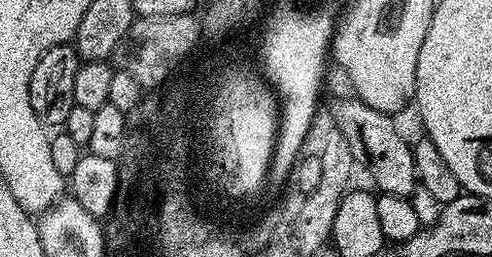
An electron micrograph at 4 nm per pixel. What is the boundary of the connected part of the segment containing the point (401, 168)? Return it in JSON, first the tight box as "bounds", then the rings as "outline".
{"bounds":[333,97,416,197],"outline":[[[357,97],[338,99],[334,103],[333,126],[344,135],[352,151],[355,164],[366,166],[368,174],[374,178],[377,189],[383,195],[404,195],[410,197],[416,186],[416,165],[411,144],[404,136],[391,116],[380,109],[372,109],[364,100]]]}

